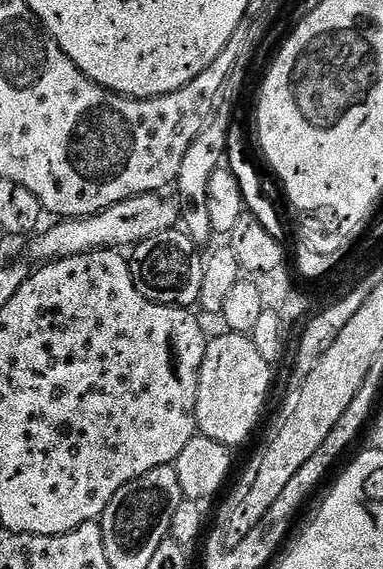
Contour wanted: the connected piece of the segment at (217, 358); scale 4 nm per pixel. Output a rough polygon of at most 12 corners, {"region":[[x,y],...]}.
{"region":[[250,336],[211,337],[195,423],[236,447],[255,429],[272,366]]}

